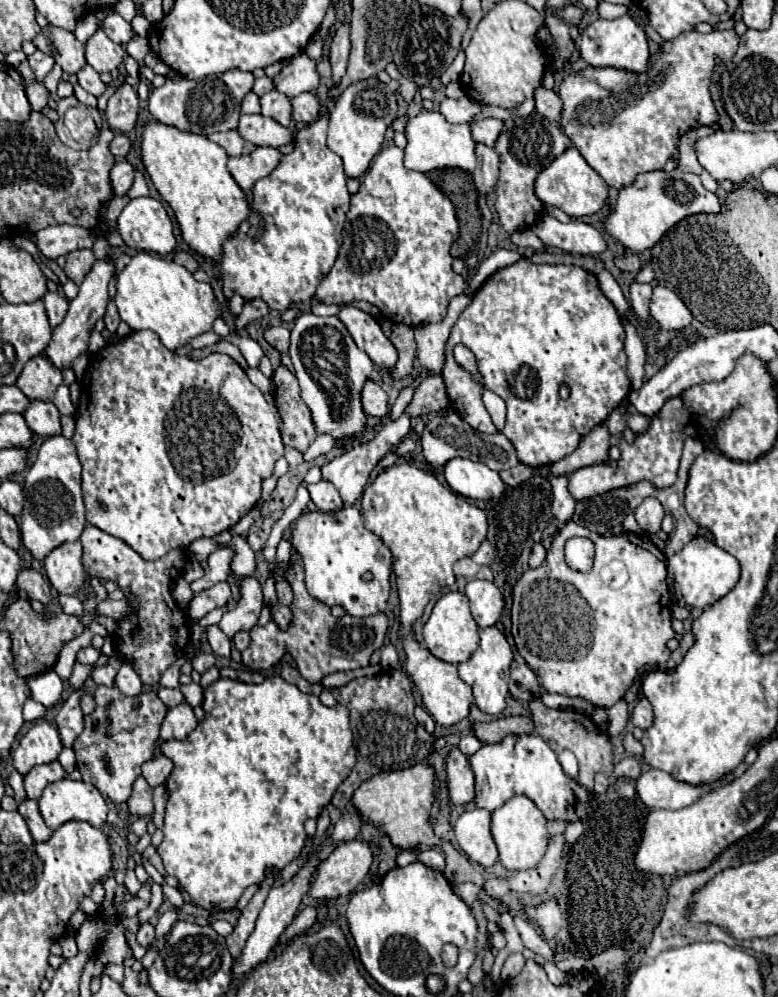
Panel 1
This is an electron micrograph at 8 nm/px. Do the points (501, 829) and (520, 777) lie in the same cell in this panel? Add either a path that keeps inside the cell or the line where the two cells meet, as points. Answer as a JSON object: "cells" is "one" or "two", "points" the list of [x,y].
{"cells":"two","points":[[491,813],[506,804],[514,796],[526,795],[540,808],[547,820]]}

